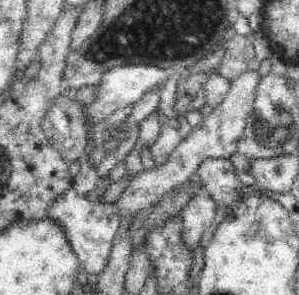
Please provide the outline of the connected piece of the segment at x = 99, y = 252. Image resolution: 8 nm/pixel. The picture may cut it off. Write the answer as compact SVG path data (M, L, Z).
M71 187L62 195L58 195L58 199L52 203L52 207L48 211L48 218L56 220L64 228L66 238L76 253L81 267L84 268L84 272L87 275L102 274L107 267L114 239L116 239L120 223L122 223L122 214L120 214L118 204L89 201L86 194L80 195Z

